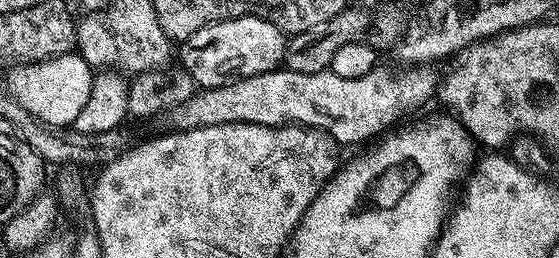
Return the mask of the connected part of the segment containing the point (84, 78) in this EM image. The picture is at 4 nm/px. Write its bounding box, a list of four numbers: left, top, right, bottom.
[17,53,93,129]

